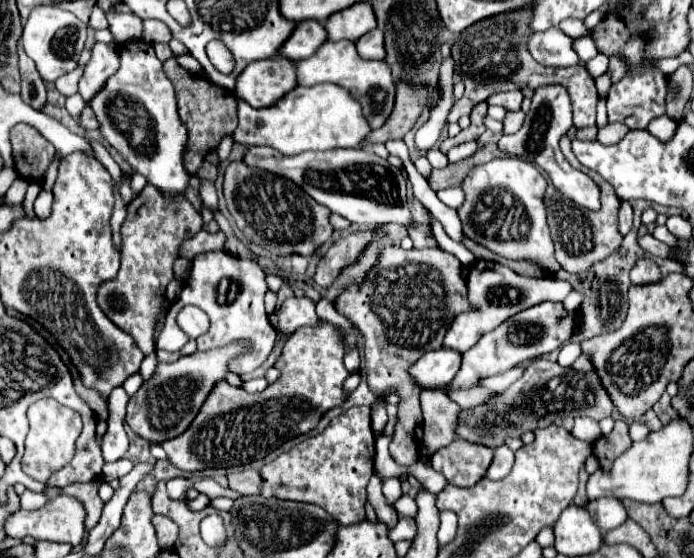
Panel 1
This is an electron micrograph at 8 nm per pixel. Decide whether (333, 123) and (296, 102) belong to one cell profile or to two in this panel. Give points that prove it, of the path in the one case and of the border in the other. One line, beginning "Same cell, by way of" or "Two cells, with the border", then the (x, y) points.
Same cell, by way of (315, 117)

